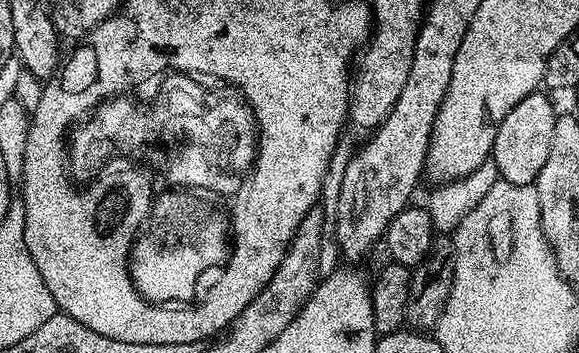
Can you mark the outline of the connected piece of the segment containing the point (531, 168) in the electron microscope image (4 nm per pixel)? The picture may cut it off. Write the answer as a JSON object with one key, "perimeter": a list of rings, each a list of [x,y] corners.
{"perimeter":[[[537,89],[521,97],[521,101],[517,101],[517,105],[513,105],[509,113],[505,113],[491,146],[491,158],[497,165],[502,182],[532,185],[541,173],[541,168],[545,166],[549,157],[549,144],[553,141],[553,125],[557,118],[557,110],[551,104],[552,96],[547,95],[542,95],[542,90]]]}

